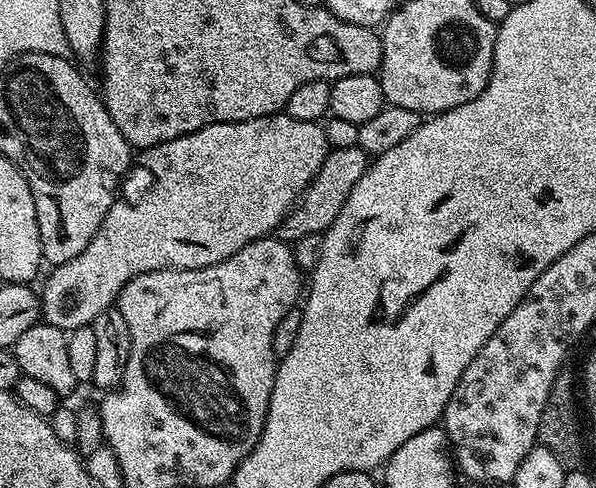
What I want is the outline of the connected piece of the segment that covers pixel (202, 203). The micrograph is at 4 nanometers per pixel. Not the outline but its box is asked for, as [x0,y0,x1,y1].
[41,112,329,332]

